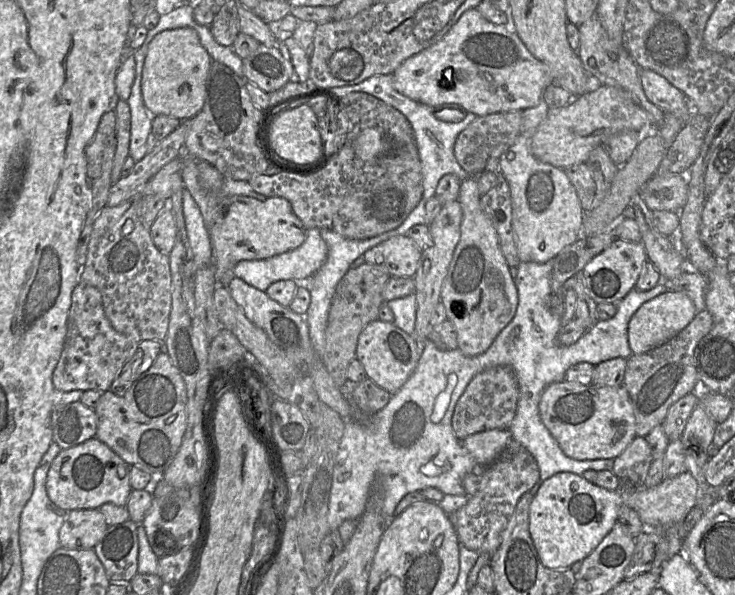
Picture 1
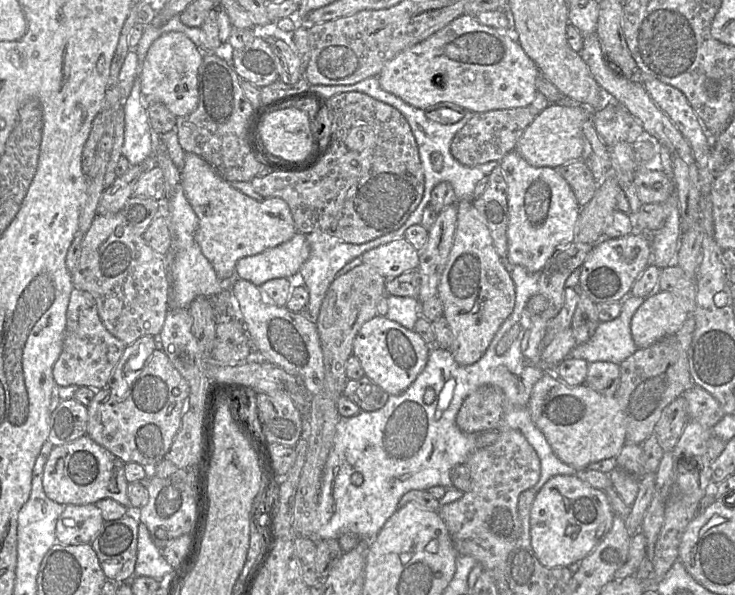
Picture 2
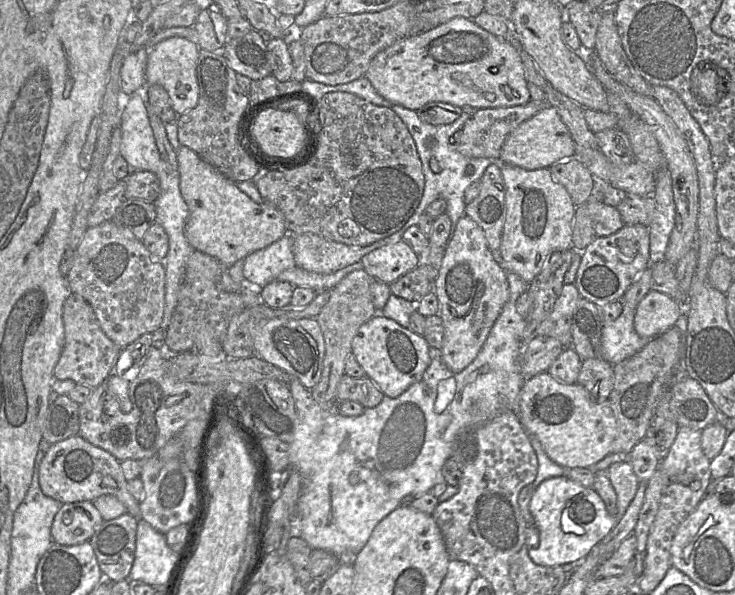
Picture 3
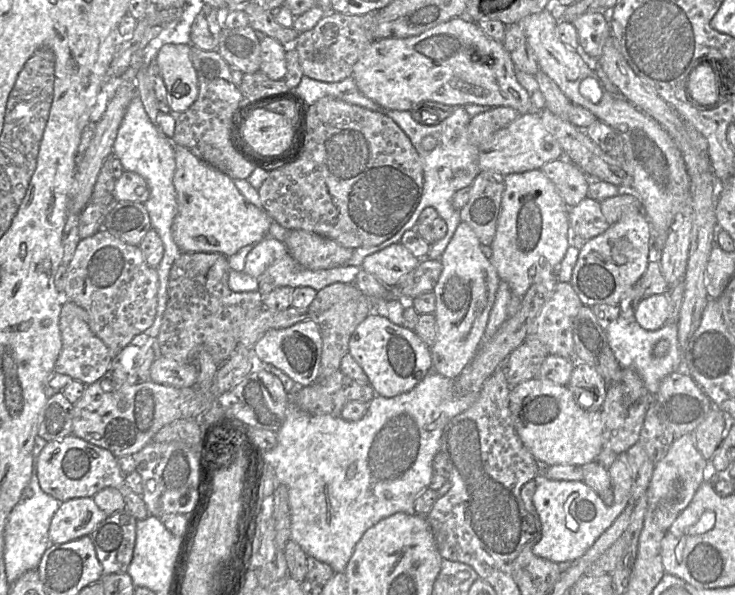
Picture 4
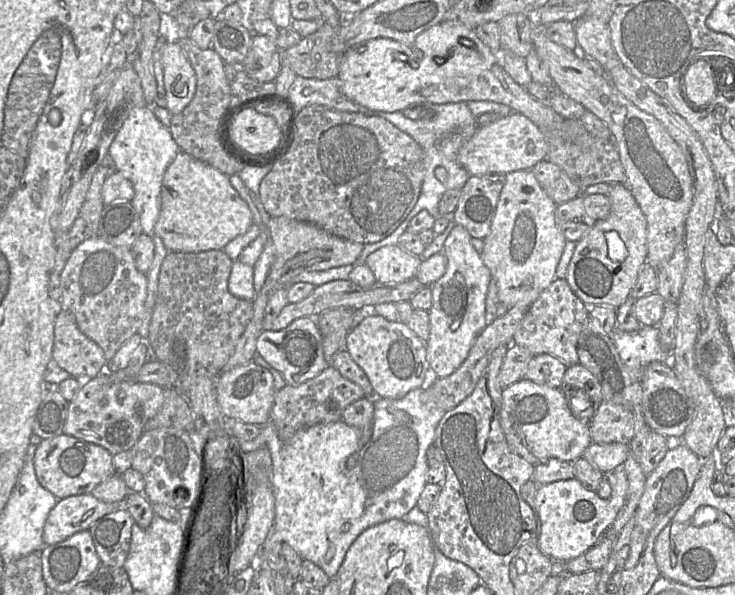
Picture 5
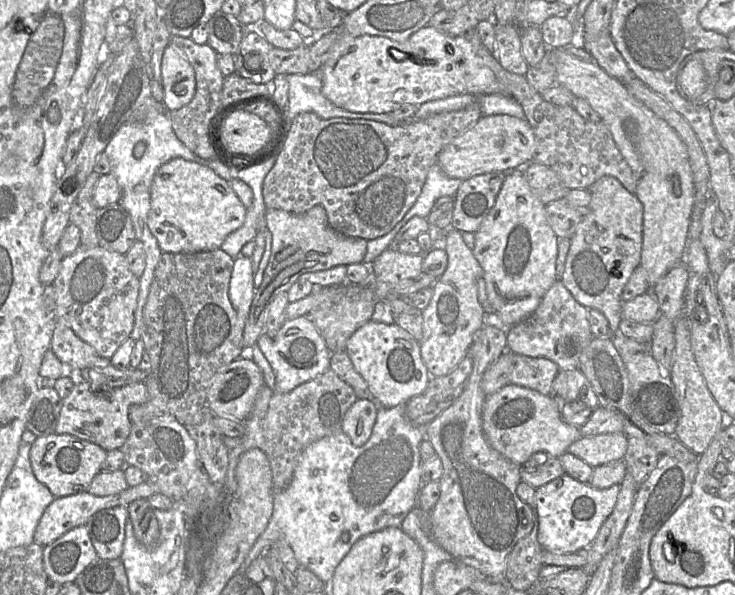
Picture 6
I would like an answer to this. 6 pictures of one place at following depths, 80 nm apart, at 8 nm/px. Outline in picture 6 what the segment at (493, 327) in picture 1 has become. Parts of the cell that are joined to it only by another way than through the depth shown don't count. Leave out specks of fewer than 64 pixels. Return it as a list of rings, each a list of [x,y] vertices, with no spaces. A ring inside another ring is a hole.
[[[453,228],[446,234],[444,250],[448,256],[447,268],[432,285],[433,296],[422,311],[420,352],[431,377],[447,375],[458,366],[475,334],[487,322],[488,315],[478,300],[478,279],[482,276],[482,268],[459,230]]]

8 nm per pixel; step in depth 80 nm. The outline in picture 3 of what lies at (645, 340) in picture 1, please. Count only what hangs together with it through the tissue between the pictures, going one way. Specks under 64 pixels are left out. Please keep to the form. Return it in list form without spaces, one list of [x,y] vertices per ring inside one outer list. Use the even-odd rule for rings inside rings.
[[[650,291],[637,305],[634,328],[641,337],[655,338],[684,319],[684,307],[667,294]]]

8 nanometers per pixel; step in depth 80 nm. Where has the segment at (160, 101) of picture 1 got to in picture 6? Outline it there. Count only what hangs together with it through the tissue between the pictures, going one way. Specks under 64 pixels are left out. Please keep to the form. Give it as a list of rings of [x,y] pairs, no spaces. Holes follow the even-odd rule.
[[[170,44],[162,56],[161,74],[166,111],[187,105],[195,94],[195,72],[187,59]]]

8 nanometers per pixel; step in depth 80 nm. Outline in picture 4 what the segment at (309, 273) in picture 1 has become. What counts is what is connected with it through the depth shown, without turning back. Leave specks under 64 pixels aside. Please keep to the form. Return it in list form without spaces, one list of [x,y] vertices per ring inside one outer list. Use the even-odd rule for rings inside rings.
[[[267,236],[248,253],[243,271],[258,279],[271,264],[287,254],[289,253],[283,242]]]

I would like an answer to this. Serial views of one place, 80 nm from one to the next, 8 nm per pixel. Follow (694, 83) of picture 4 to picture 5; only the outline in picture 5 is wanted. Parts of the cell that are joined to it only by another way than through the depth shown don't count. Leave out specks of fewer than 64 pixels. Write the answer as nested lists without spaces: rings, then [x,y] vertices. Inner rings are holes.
[[[698,58],[687,68],[682,88],[685,98],[693,106],[712,106],[716,95],[715,77],[707,59]]]

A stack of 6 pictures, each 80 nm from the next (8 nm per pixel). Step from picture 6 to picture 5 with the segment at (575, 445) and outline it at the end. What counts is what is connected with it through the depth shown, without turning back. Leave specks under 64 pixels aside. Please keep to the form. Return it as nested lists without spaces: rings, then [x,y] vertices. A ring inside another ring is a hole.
[[[592,442],[582,457],[601,472],[610,473],[618,466],[623,466],[629,454],[629,445],[627,444]]]

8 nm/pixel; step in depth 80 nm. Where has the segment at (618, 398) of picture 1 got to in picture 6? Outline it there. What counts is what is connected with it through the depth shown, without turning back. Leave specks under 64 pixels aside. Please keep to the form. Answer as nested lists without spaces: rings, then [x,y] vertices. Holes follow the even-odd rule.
[[[511,383],[486,397],[482,429],[490,446],[518,465],[536,452],[560,457],[582,436],[578,427],[562,419],[559,405],[551,395]]]

